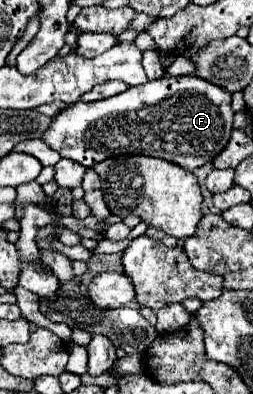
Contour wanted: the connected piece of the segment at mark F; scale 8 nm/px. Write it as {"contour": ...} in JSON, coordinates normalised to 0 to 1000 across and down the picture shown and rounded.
{"contour":[[[648,193],[601,208],[577,208],[561,218],[514,218],[498,234],[474,234],[458,244],[387,254],[387,259],[300,259],[269,279],[245,279],[229,294],[213,294],[206,320],[190,325],[190,340],[174,340],[174,355],[237,386],[245,401],[277,401],[316,411],[340,426],[364,426],[372,416],[403,411],[411,401],[451,401],[482,391],[561,391],[561,396],[609,396],[664,411],[688,411],[735,431],[791,426],[822,411],[838,411],[901,365],[925,284],[909,274],[917,244],[893,228],[870,228],[870,218],[838,218],[830,208],[806,208],[775,193]]]}

